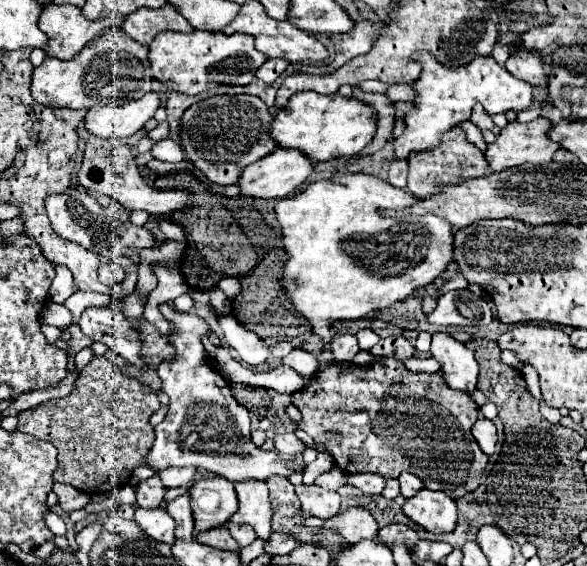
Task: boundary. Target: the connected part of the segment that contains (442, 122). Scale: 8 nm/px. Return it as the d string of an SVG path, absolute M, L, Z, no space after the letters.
M421 52L419 56L413 54L413 60L421 64L421 74L413 82L413 90L417 92L417 98L413 100L415 110L405 114L405 132L393 140L393 152L397 160L409 158L411 152L423 152L423 150L433 150L439 146L441 136L459 126L461 122L467 122L471 116L471 108L481 102L481 106L489 114L497 112L507 112L507 110L525 110L535 106L531 90L533 86L517 80L511 76L505 68L501 68L491 56L487 58L475 58L471 64L461 66L461 68L447 68L439 64L429 52Z

